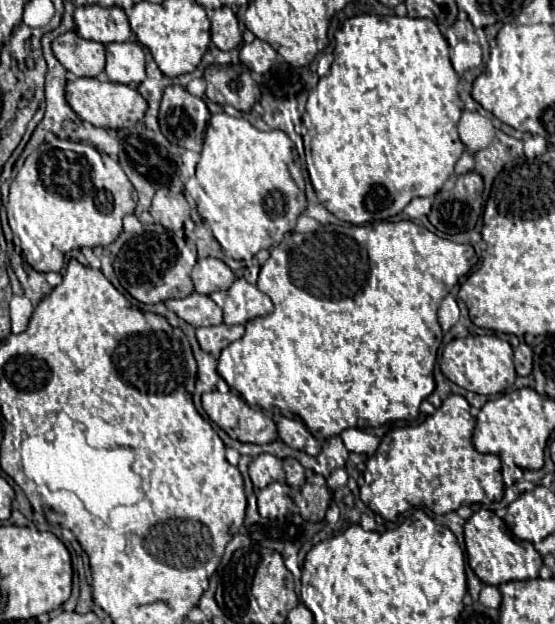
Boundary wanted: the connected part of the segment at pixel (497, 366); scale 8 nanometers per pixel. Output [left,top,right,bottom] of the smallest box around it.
[441,335,517,395]

